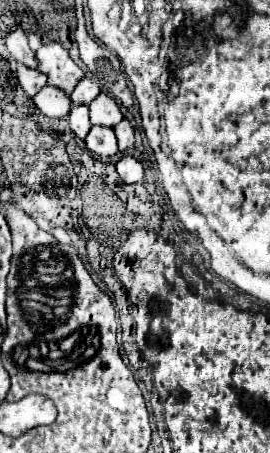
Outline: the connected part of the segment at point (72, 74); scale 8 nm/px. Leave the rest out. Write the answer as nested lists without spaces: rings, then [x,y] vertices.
[[[47,43],[37,51],[39,71],[49,77],[49,83],[63,89],[67,95],[73,93],[79,79],[85,77],[85,71],[75,65],[69,51],[59,43]]]

